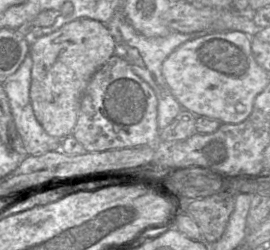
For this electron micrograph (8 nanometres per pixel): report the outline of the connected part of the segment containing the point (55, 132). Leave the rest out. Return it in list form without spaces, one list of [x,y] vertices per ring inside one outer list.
[[[80,18],[30,45],[33,65],[30,100],[36,119],[46,133],[64,139],[76,125],[82,96],[93,75],[114,55],[115,40],[105,23]]]

